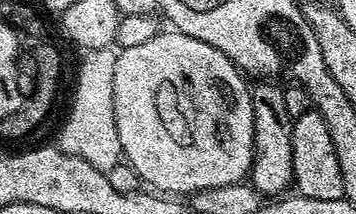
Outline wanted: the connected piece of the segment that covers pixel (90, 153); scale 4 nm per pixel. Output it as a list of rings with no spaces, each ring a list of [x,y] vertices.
[[[101,48],[85,51],[81,56],[83,58],[78,66],[72,104],[56,142],[62,152],[82,157],[90,165],[106,173],[122,158],[112,90],[117,53],[110,48]]]

